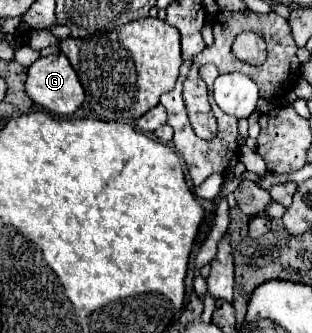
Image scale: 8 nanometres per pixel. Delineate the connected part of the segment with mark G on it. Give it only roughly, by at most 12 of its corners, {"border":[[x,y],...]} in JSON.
{"border":[[67,56],[37,58],[25,92],[55,116],[85,100]]}

